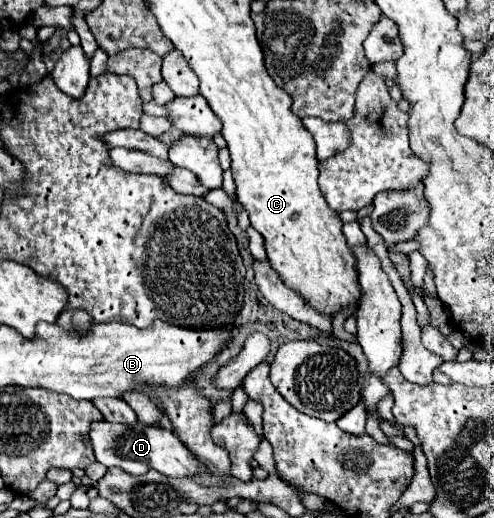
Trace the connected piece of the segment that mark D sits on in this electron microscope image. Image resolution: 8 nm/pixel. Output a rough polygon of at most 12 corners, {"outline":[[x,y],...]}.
{"outline":[[95,421],[99,463],[131,475],[187,477],[203,469],[159,425]]}

